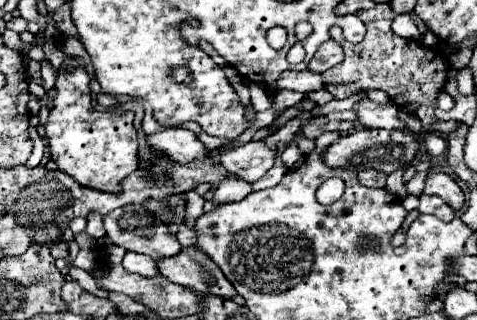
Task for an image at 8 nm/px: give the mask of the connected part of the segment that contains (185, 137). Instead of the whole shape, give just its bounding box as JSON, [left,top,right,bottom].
[146,129,206,163]

